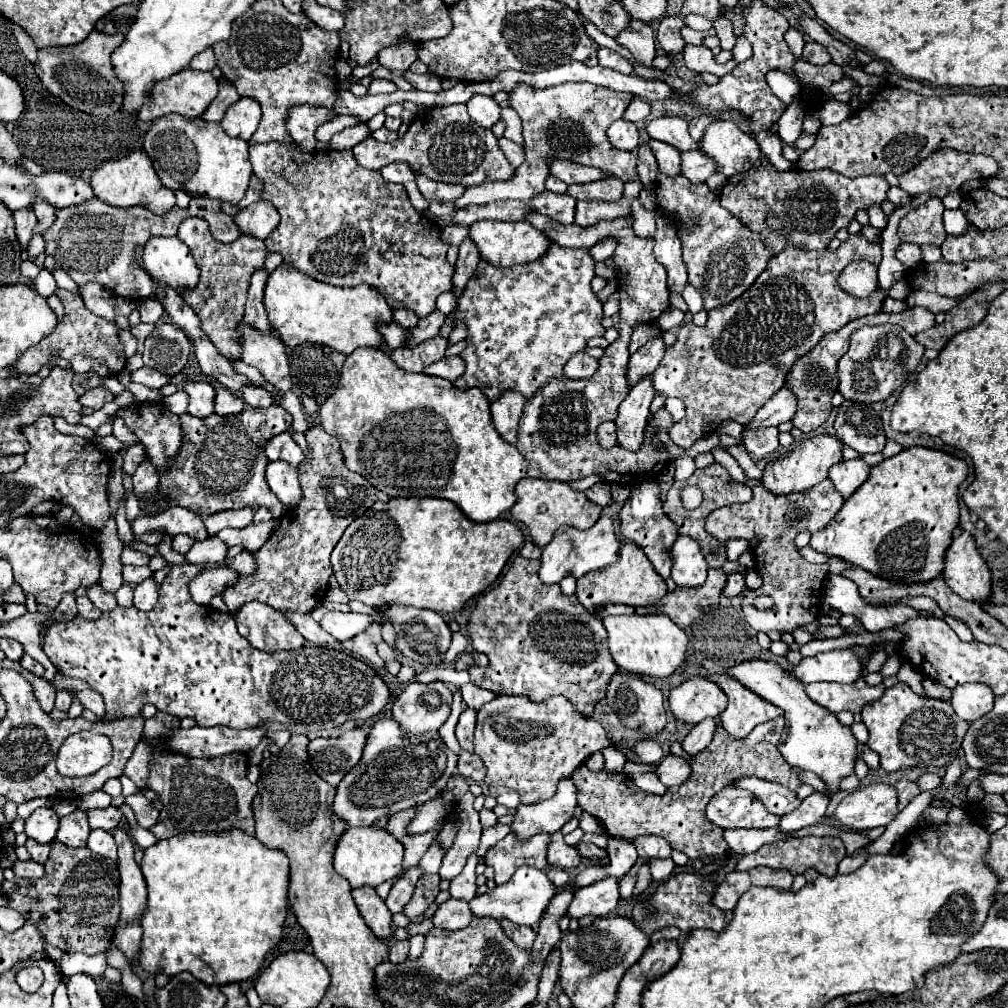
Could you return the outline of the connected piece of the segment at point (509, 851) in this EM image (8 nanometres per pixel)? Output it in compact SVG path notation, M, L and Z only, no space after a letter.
M509 833L497 845L489 847L485 853L485 865L493 867L495 883L501 885L501 883L509 881L511 875L521 865L529 865L529 867L547 871L551 867L545 857L547 841L549 841L549 835L545 835L545 833L529 837L525 841L517 841L515 833Z

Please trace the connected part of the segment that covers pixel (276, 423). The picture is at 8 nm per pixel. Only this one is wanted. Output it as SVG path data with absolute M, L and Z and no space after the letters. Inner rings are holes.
M279 405L267 409L249 407L239 415L231 417L191 417L181 415L183 429L183 449L179 457L171 461L171 469L161 475L159 483L159 505L181 505L191 511L203 509L205 513L217 513L223 509L241 509L243 505L267 507L273 511L275 519L283 515L285 507L271 493L265 481L265 467L269 460L265 454L265 441L273 435L289 431L293 417Z

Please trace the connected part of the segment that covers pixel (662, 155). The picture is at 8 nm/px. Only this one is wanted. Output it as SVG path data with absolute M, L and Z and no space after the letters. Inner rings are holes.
M651 139L651 151L657 157L657 165L661 173L667 173L671 177L681 173L681 151L663 143L663 141L653 141Z

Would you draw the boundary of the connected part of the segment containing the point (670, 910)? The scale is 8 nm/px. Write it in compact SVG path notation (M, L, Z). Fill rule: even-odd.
M699 873L671 875L671 879L667 879L665 883L655 887L655 891L647 897L647 901L635 903L633 923L647 935L653 935L655 931L667 929L667 927L679 927L683 933L691 933L695 929L711 929L715 933L723 933L729 919L727 919L725 911L711 905L715 889L717 889L715 881L711 877L705 877L705 875L699 875ZM649 905L653 909L651 913L647 909Z

